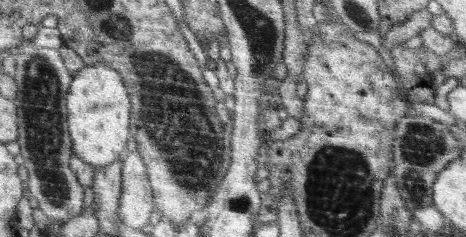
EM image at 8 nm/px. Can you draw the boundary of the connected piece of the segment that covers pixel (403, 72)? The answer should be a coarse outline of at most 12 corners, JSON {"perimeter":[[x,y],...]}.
{"perimeter":[[390,48],[401,96],[432,75],[418,53],[424,48]]}

